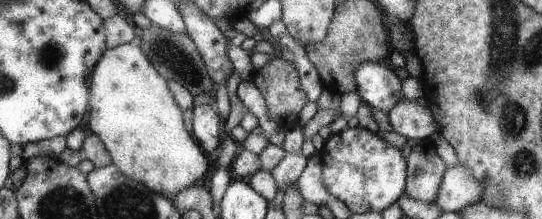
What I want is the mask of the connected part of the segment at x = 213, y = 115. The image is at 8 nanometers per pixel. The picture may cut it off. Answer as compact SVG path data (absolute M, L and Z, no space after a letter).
M199 104L192 109L191 133L194 133L195 141L202 145L205 153L211 153L217 148L219 142L219 133L222 125L219 120L222 119L214 107Z

